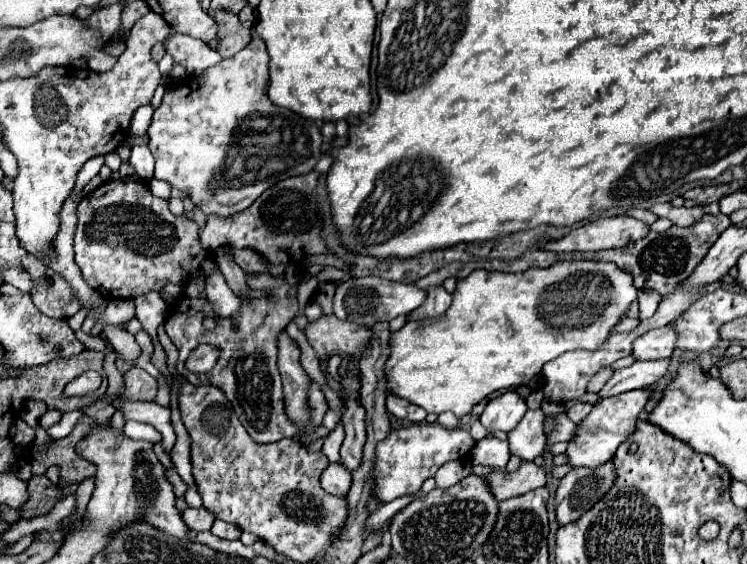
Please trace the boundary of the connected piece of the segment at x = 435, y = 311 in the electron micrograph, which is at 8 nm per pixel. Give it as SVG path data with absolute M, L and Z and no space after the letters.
M442 285L429 287L426 293L428 301L426 301L420 309L416 309L414 313L410 313L407 316L407 321L420 321L424 317L444 315L452 303L452 295L448 293Z

